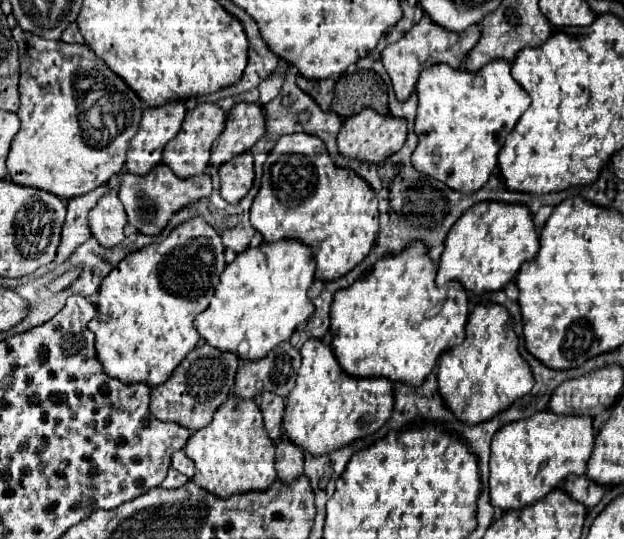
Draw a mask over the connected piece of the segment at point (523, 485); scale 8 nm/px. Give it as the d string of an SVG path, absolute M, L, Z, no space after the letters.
M553 410L535 412L527 420L501 426L491 442L491 504L501 510L515 510L541 500L555 490L569 474L583 474L595 446L591 416L563 416Z

